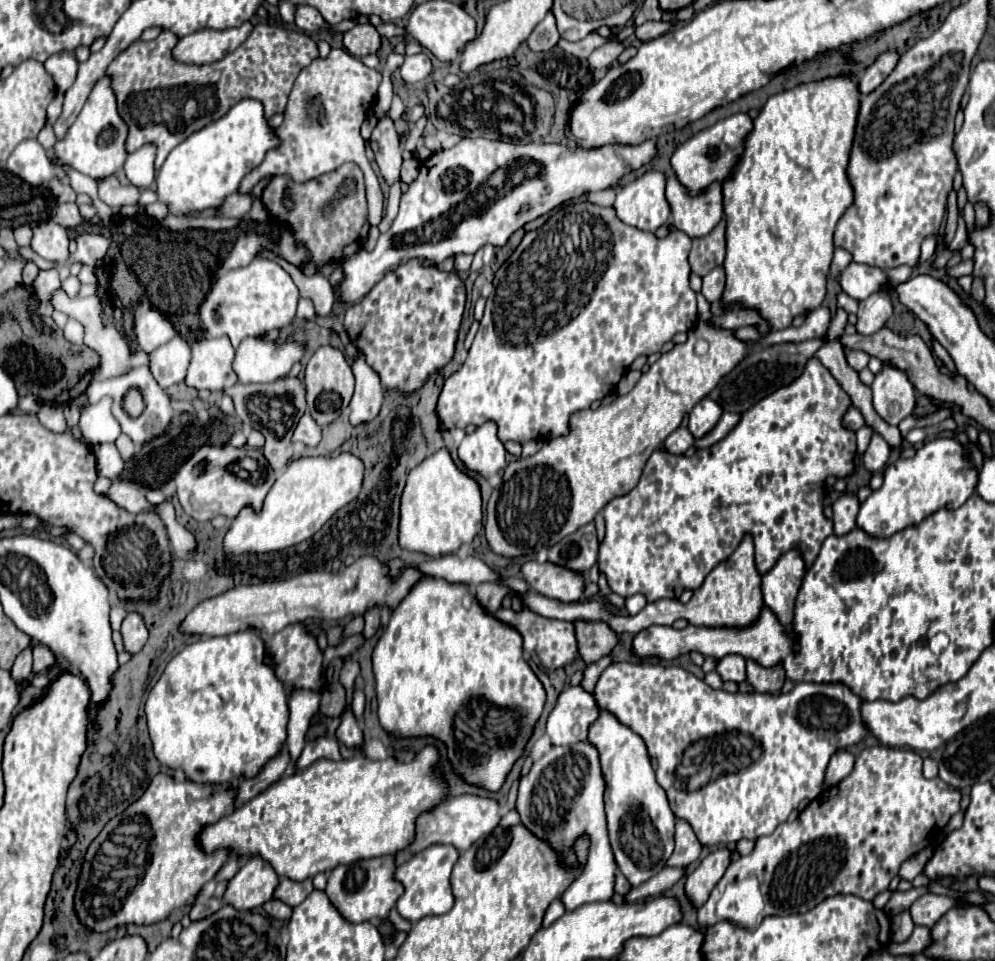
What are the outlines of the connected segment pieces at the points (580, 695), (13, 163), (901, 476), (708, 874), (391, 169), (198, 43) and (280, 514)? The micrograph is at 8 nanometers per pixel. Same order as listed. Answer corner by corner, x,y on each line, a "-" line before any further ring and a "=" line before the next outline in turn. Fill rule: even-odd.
581,686
567,688
561,692
553,712
547,720
547,734
553,746
567,746
587,740
589,724
597,720
599,708
595,698
=
23,140
7,158
7,170
33,186
45,184
61,174
37,140
=
937,438
923,444
915,458
899,458
885,468
885,482
863,504
857,526
869,536
887,538
907,526
915,526
939,508
959,508
977,486
977,470
963,454
963,446
951,438
=
721,848
717,852
711,852
697,870
691,872
691,876
687,876
685,880
685,894
691,900
691,904
699,910
705,902
707,896
711,894
711,890
715,888
715,884
721,880
725,868
729,866
731,854
729,850
=
385,118
375,126
371,134
371,148
375,152
375,160
377,160
383,180
391,186
393,182
399,180
399,170
403,162
401,148
399,148
399,136
393,128
391,118
=
251,22
227,30
199,30
179,38
171,54
181,64
211,64
221,60
227,52
239,48
251,30
=
345,452
339,454
337,458
299,458
289,462
289,466
285,468
285,472
275,480
275,484
271,486
269,494
263,500
263,508
259,512
255,512
253,508
243,508
239,512
239,516
233,518
225,538
223,538
223,550
229,556
235,554
265,554
265,552
275,552
275,550
283,550
289,546
295,546
307,538
311,538
339,508
347,506
351,500
355,500
355,496
359,494
363,484
363,462

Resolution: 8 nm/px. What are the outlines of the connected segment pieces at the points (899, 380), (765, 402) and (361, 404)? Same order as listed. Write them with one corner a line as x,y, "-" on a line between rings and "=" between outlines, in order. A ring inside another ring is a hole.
885,364
883,372
875,376
871,390
877,414
893,426
907,418
915,408
915,386
909,382
905,372
889,364
=
811,358
809,364
805,366
803,374
789,386
785,388
779,388
775,394
763,398
759,404
755,404
753,408
749,408
739,424
721,440
717,442
715,446
711,448
705,448
705,450
697,450
693,456
673,456
669,452
663,452
663,450
655,450
645,468
643,468
643,474
641,474
641,480
639,484
635,486
635,490
631,490
627,496
623,498
615,498
611,500
605,508
603,508
603,516
605,516
605,538
603,542
599,544
599,572
603,572
607,576
607,584
613,592
617,592
619,596
623,598
629,598
633,594
643,594
647,598
647,602
657,602
661,598
671,598
671,600
677,600
685,590
697,590
705,576
717,566
721,564
727,556
731,556
731,552
741,544
743,536
745,534
751,534
753,538
753,544
755,544
755,566
757,566
757,572
759,574
765,574
769,572
777,560
789,552
789,550
797,550
801,556
803,556
803,562
805,562
805,570
811,568
811,564
815,562
815,556
819,554
819,548
823,544
823,540
827,536
833,534
833,522
829,518
825,518
823,514
823,498
825,498
825,480
829,476
835,476
835,478
847,478
853,474
855,470
855,454
857,454
857,446
855,446
855,432
851,430
845,430
843,424
841,424
841,418
843,414
847,412
847,408
851,406
851,400
849,396
843,392
843,388
839,386
839,382
831,376
831,372
817,360
817,358
=
363,354
357,356
353,362
353,374
355,374
355,394
351,398
349,410
351,410
351,424
359,426
365,422
371,422
383,404
383,388
379,384
379,376
371,366
365,364

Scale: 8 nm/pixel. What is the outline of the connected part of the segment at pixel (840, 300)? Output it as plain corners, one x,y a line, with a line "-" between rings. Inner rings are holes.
840,292
837,296
837,306
843,308
848,313
856,314
859,308
859,302
844,292

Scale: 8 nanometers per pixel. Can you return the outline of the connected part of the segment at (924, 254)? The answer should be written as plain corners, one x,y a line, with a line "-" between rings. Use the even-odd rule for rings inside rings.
931,236
931,238
925,238
925,240
923,240
923,244
921,244
921,256
919,256
919,262
925,262
925,260
929,260
929,258
933,256
933,252
935,252
935,246
937,246
937,240
935,240
935,236

